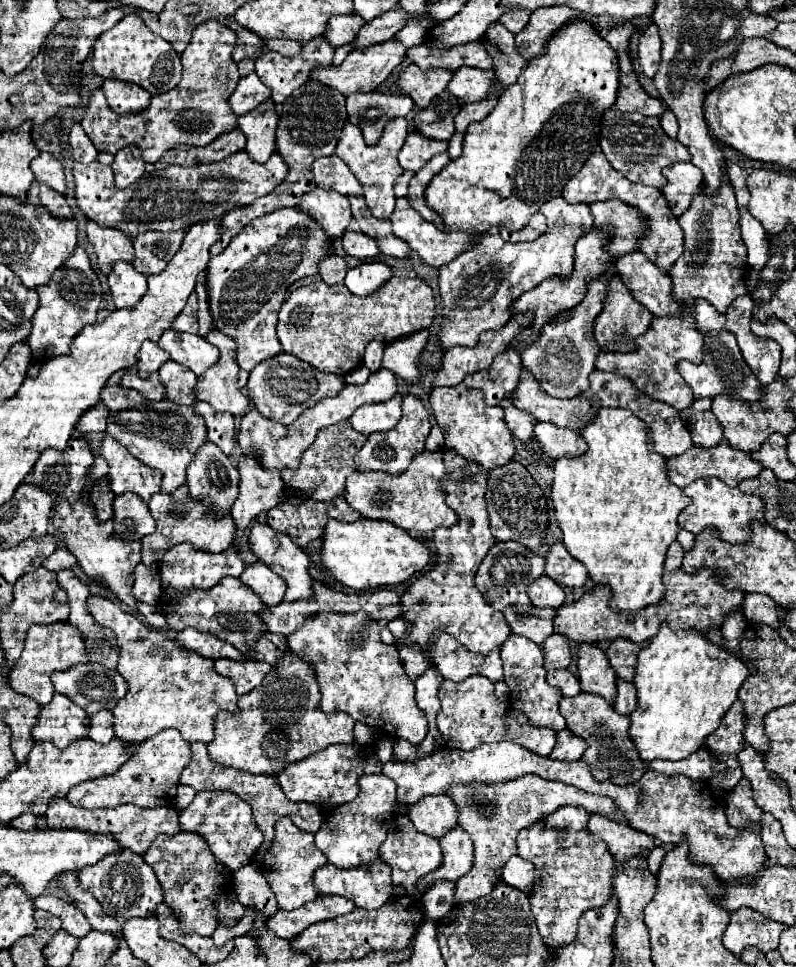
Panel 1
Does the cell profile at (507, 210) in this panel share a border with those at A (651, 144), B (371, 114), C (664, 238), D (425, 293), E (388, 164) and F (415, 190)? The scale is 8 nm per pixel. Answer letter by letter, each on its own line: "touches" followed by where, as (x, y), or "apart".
A: touches (599, 127)
B: apart
C: touches (578, 171)
D: apart
E: apart
F: touches (429, 203)

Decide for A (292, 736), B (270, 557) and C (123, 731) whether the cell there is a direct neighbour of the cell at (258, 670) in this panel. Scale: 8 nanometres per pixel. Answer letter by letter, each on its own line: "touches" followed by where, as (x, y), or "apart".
A: touches (257, 685)
B: apart
C: touches (227, 676)

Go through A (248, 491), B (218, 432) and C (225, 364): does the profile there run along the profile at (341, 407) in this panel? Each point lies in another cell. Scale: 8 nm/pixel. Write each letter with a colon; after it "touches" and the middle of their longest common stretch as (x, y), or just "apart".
A: touches (259, 465)
B: touches (236, 432)
C: touches (245, 413)

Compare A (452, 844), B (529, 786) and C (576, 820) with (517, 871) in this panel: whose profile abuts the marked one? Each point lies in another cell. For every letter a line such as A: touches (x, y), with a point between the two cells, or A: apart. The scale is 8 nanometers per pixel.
A: apart
B: touches (504, 866)
C: touches (533, 871)

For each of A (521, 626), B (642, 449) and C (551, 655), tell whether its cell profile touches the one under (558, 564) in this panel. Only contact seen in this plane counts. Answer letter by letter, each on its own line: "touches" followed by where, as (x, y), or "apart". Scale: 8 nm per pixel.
A: apart
B: touches (576, 559)
C: apart

